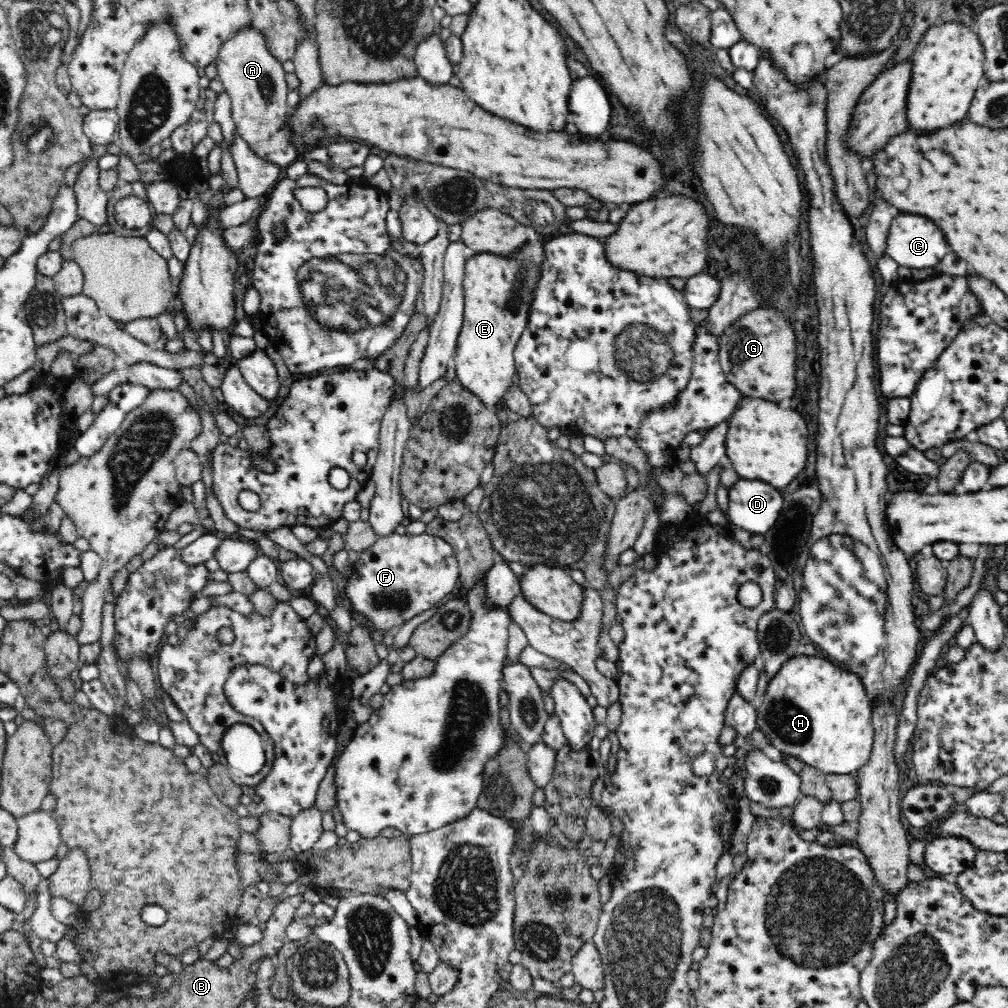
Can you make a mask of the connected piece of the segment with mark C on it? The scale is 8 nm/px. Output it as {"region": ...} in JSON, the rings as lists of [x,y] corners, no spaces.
{"region":[[[900,214],[892,220],[892,226],[888,228],[888,252],[899,266],[910,269],[927,269],[938,264],[948,254],[948,242],[944,240],[944,234],[936,228],[936,224],[924,216],[914,214]]]}

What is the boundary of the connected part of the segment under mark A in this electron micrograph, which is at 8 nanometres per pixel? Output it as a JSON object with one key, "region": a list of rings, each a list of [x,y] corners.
{"region":[[[250,26],[238,31],[222,43],[215,62],[217,76],[231,98],[232,121],[238,135],[260,159],[282,168],[292,164],[296,159],[297,145],[286,119],[286,114],[292,112],[286,97],[286,72],[282,69],[282,62],[268,51],[260,31]]]}

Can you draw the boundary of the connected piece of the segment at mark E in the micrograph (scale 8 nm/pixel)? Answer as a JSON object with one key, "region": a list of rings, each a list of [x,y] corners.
{"region":[[[526,242],[524,248],[516,253],[514,258],[501,258],[490,253],[480,253],[468,260],[463,281],[464,315],[463,326],[457,340],[456,350],[452,356],[455,363],[457,381],[484,405],[499,407],[503,404],[503,397],[511,388],[512,376],[516,372],[513,350],[527,328],[532,292],[540,279],[541,265],[544,261],[544,242],[533,246]]]}

